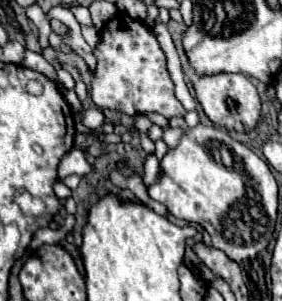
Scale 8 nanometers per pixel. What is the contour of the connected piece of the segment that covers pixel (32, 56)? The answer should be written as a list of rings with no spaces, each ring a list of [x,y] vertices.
[[[25,49],[25,59],[23,59],[21,65],[23,65],[23,67],[29,67],[29,69],[33,69],[33,71],[39,71],[39,73],[43,73],[45,77],[57,81],[55,69],[43,59],[43,55],[39,55],[39,53],[31,51],[31,49]]]

